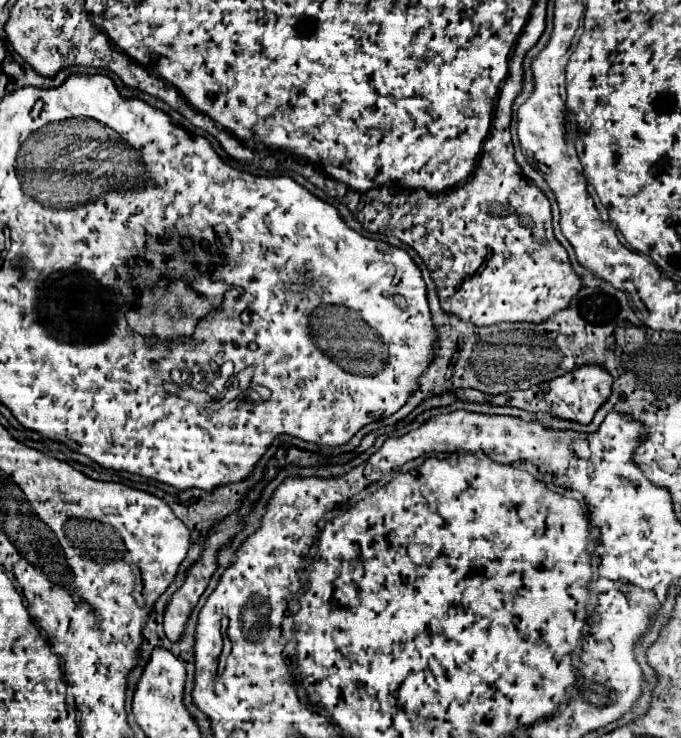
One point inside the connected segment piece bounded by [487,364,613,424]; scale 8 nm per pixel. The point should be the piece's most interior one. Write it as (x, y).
(576, 397)

